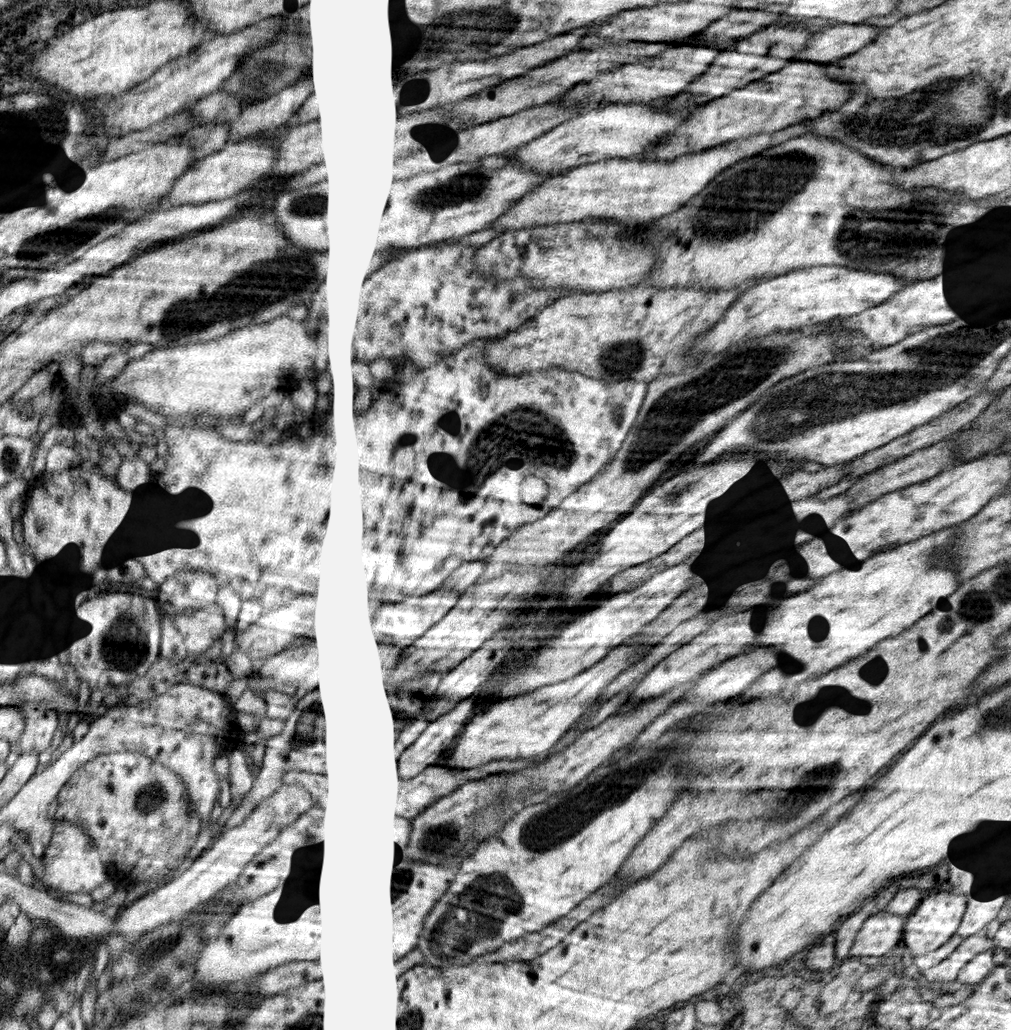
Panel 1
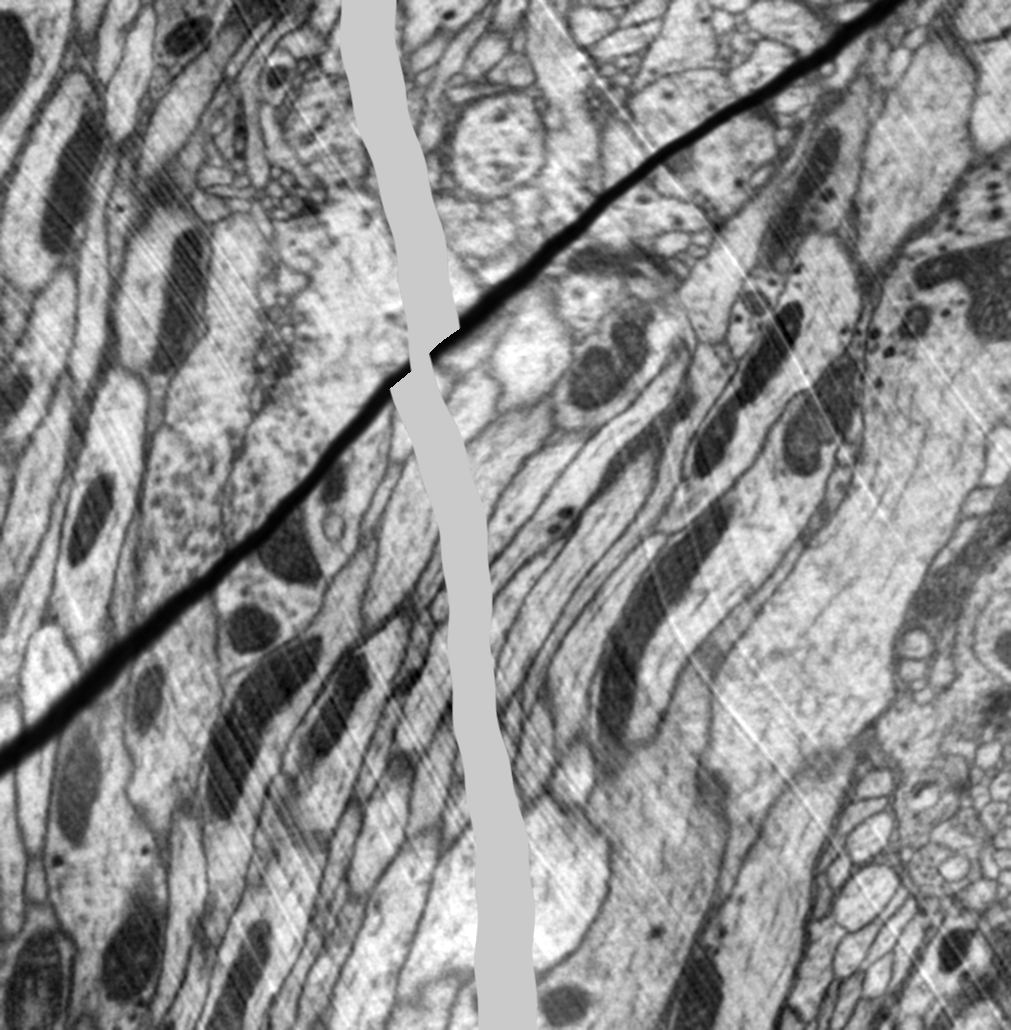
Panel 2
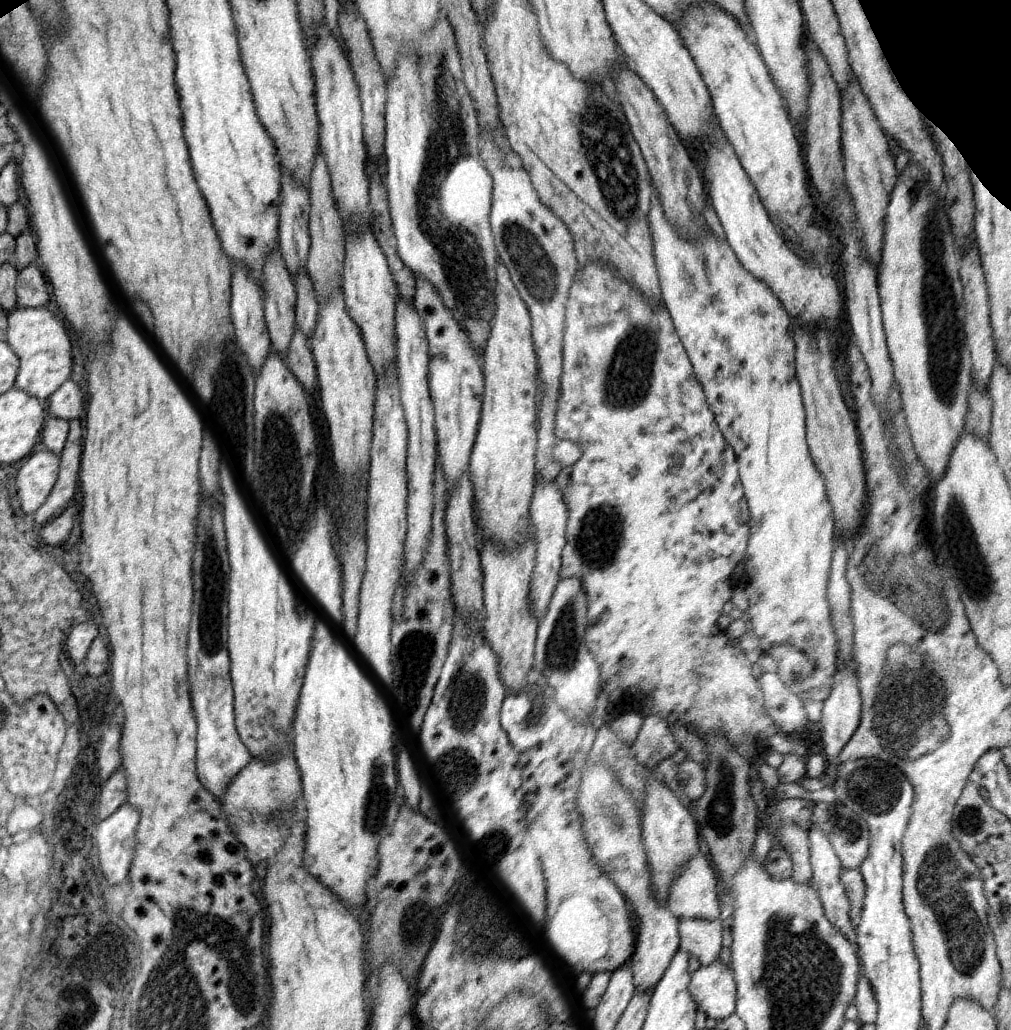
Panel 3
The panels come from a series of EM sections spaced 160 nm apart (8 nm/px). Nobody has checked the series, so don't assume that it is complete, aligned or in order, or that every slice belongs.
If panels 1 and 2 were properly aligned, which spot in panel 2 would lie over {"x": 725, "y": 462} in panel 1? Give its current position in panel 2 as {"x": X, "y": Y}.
{"x": 320, "y": 736}

